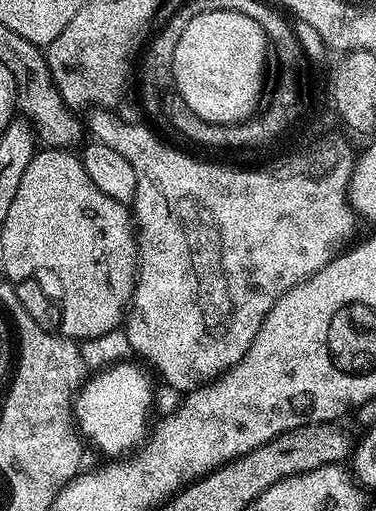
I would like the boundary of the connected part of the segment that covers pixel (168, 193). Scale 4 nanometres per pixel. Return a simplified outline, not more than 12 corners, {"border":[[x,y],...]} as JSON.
{"border":[[113,108],[135,168],[134,355],[182,392],[335,257],[341,186],[197,163]]}

